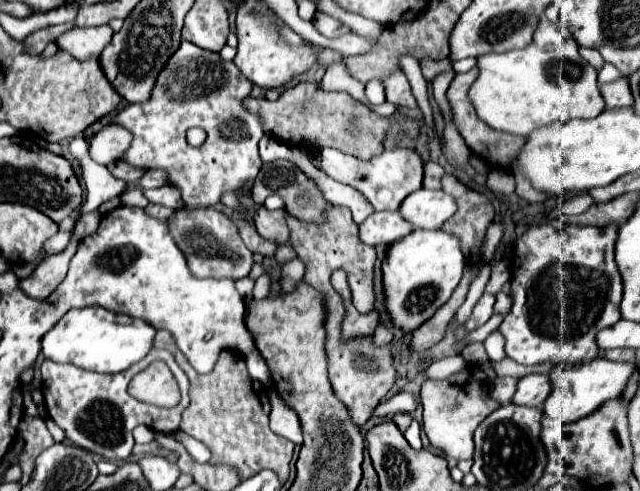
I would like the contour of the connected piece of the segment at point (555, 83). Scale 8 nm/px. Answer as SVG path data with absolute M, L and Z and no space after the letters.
M547 18L539 22L533 42L521 50L477 58L479 78L471 86L477 116L495 130L529 136L533 130L573 118L595 118L605 110L597 86L597 70L577 52L573 36Z

